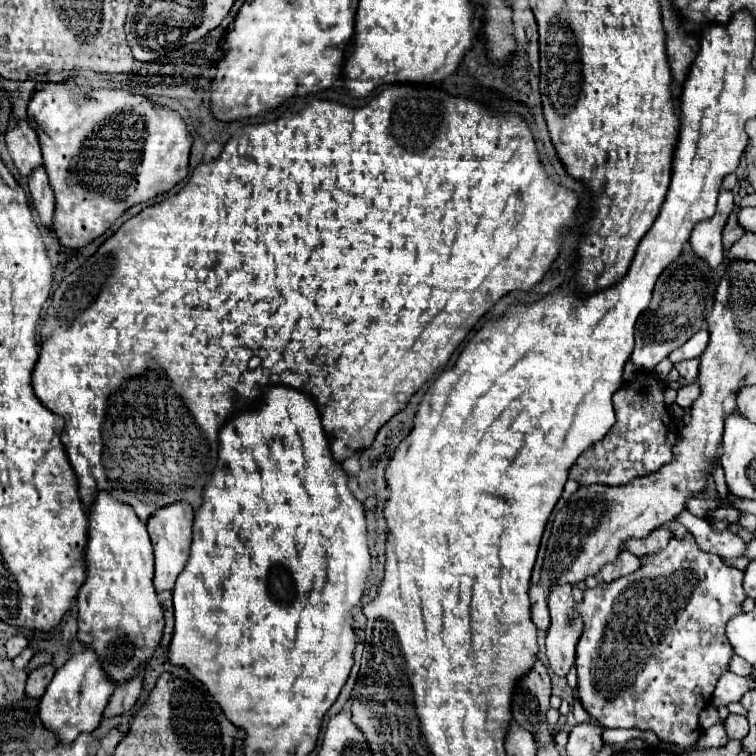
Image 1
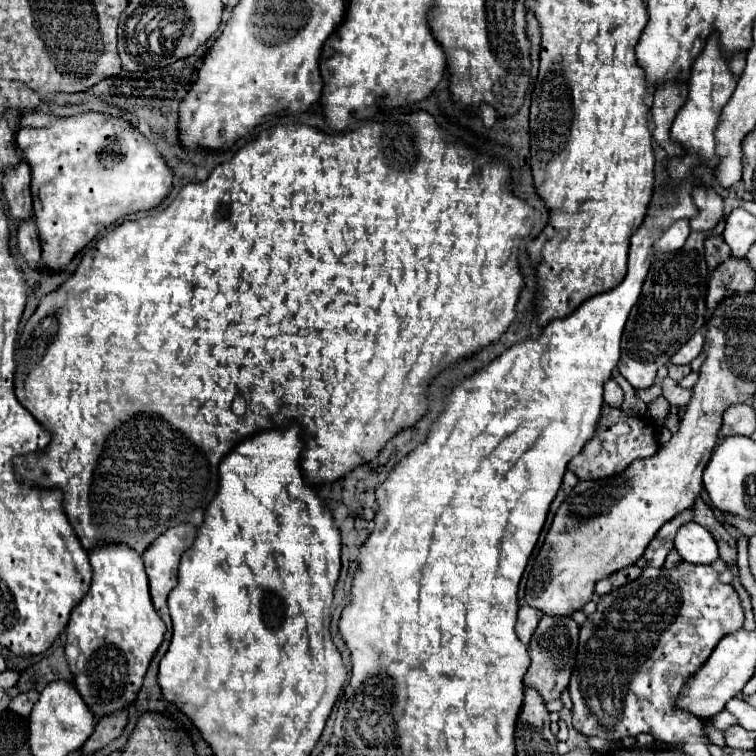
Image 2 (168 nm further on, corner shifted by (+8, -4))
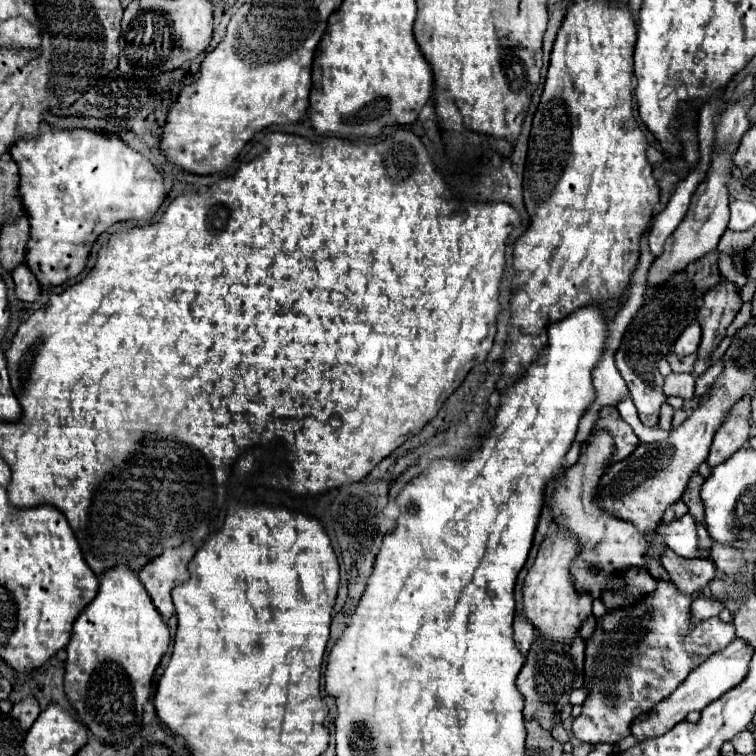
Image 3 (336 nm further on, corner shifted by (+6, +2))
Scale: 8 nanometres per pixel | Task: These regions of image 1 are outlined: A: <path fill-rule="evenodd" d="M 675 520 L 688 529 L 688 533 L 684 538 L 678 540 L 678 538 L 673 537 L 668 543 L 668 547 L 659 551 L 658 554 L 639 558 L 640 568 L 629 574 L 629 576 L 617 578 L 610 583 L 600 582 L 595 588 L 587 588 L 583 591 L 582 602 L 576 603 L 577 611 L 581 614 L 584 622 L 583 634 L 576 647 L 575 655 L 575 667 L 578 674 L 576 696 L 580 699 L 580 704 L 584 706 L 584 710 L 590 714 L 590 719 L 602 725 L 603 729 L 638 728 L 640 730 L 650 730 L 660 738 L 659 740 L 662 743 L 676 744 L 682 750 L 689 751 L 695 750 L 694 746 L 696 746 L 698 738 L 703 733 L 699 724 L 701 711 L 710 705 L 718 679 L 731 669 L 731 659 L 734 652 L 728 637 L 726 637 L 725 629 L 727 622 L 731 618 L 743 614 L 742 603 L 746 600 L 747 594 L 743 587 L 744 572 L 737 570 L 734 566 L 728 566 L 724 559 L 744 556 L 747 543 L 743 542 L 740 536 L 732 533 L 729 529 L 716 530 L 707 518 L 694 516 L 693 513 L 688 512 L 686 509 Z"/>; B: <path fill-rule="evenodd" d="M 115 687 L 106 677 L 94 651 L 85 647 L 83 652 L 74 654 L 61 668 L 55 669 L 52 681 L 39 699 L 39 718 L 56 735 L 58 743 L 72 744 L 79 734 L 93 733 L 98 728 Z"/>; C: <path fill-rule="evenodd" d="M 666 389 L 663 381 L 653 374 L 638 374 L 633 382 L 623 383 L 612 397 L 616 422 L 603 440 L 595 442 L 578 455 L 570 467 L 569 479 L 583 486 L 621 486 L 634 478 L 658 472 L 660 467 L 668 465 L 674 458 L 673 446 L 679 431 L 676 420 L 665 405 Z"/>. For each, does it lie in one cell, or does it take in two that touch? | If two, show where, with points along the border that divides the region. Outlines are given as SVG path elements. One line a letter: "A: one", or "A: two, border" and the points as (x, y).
A: two, border (688, 533), (700, 549), (716, 554), (723, 559)
B: one
C: one

